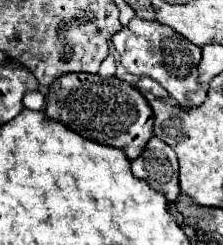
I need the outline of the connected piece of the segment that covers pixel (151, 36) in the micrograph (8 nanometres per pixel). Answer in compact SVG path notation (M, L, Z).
M132 18L128 26L124 26L112 38L114 48L120 54L122 66L136 76L150 76L160 86L164 86L170 96L182 106L188 108L188 96L202 92L202 84L198 82L198 62L202 58L200 48L192 42L186 42L178 32L162 26L158 22L146 22L140 18Z

